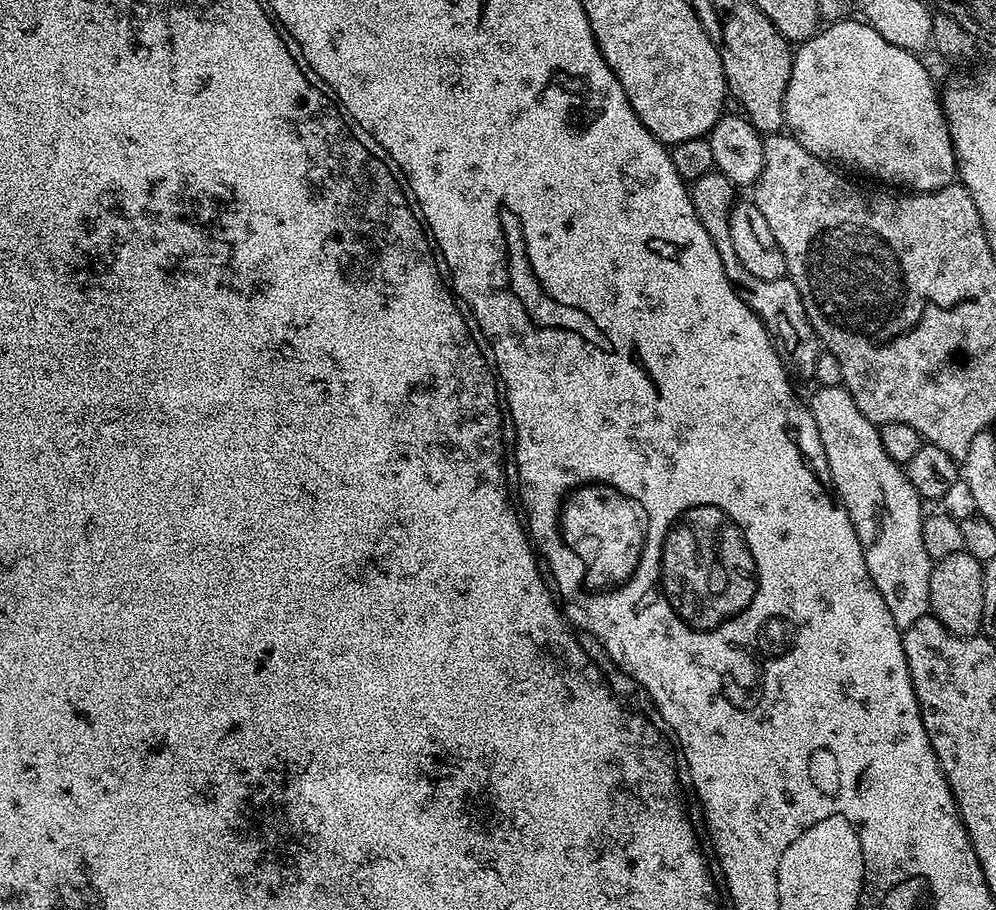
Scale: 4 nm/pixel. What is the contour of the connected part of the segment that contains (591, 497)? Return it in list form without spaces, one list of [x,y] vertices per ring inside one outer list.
[[[581,484],[573,488],[560,513],[560,534],[564,543],[569,546],[588,544],[590,551],[600,552],[601,558],[608,563],[608,576],[604,572],[587,573],[586,584],[592,590],[608,590],[631,578],[644,549],[645,531],[637,505],[607,484]]]

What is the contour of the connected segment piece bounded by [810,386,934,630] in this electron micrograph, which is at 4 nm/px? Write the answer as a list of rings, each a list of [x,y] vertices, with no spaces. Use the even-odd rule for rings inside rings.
[[[826,386],[817,387],[815,391],[812,400],[810,399],[812,417],[820,431],[822,446],[826,450],[836,494],[846,506],[850,522],[854,522],[854,530],[858,534],[858,542],[866,558],[866,570],[870,570],[870,578],[878,594],[882,594],[882,602],[886,602],[890,618],[894,618],[894,622],[903,630],[930,612],[928,599],[930,574],[934,562],[926,554],[926,546],[922,544],[922,526],[926,512],[925,509],[920,509],[922,507],[920,495],[909,482],[907,471],[901,465],[895,464],[890,454],[886,454],[879,427],[872,424],[870,418],[866,418],[866,414],[858,410],[858,406],[854,406],[854,398],[850,398],[845,388]]]

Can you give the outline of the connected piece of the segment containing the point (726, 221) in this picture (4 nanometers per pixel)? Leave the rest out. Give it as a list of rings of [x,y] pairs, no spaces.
[[[713,170],[702,174],[702,178],[691,181],[690,191],[694,210],[702,226],[706,226],[706,234],[710,234],[718,250],[718,258],[722,258],[724,273],[732,279],[732,285],[738,289],[744,301],[766,326],[789,377],[797,381],[798,379],[811,381],[816,374],[822,345],[814,326],[810,326],[810,318],[806,318],[806,306],[802,306],[802,294],[798,294],[798,286],[794,286],[794,282],[787,278],[782,280],[754,278],[754,274],[750,274],[750,270],[746,270],[746,266],[742,266],[742,262],[738,262],[734,254],[734,241],[730,238],[730,214],[733,204],[738,199],[737,185],[732,184],[730,178],[726,178],[726,174]]]

